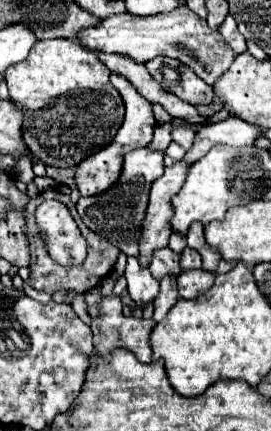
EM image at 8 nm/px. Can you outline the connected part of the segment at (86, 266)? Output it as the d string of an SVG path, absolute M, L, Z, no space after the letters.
M75 214L75 222L77 222L77 226L81 228L81 234L85 236L85 240L87 240L87 246L89 246L89 252L87 252L87 260L81 264L81 266L69 266L69 268L63 268L63 266L49 266L49 264L55 264L49 256L47 256L47 252L43 252L43 240L39 240L39 231L38 226L35 220L26 220L26 232L27 232L27 240L29 240L29 246L31 246L31 264L29 264L29 272L31 272L31 276L29 276L29 286L31 288L35 288L35 290L41 290L41 292L57 292L57 290L77 290L77 292L87 292L87 290L91 290L91 288L95 288L97 284L99 284L99 280L103 280L109 272L111 272L111 268L113 268L113 264L117 262L117 256L119 256L119 250L109 242L109 240L105 240L105 238L101 238L99 234L95 234L95 232L91 232L91 230L87 230L87 226L81 222L81 218Z

